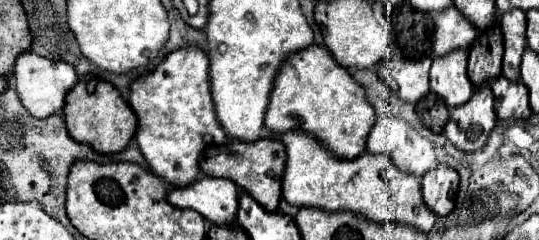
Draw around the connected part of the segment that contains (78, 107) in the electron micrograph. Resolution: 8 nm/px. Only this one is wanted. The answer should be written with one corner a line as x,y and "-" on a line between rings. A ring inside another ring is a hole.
92,74
82,76
78,84
66,94
64,120
74,140
90,144
102,154
116,154
124,150
136,132
136,114
122,94
110,82

